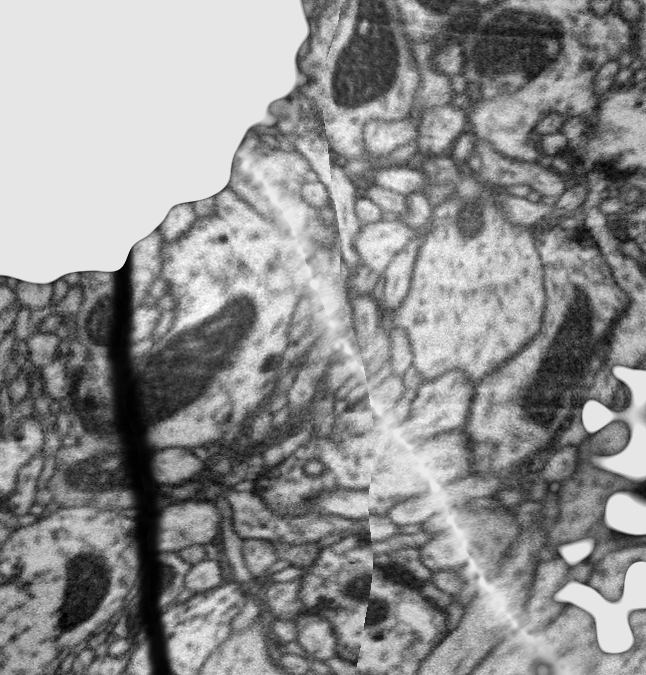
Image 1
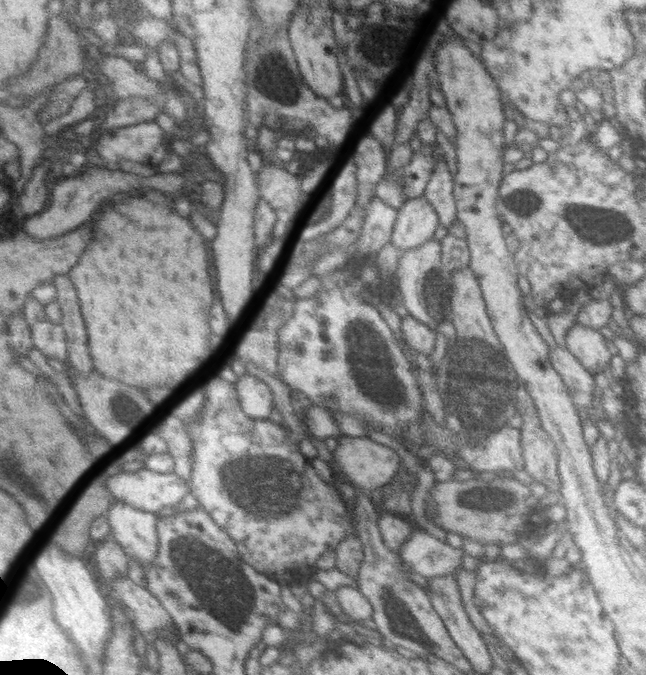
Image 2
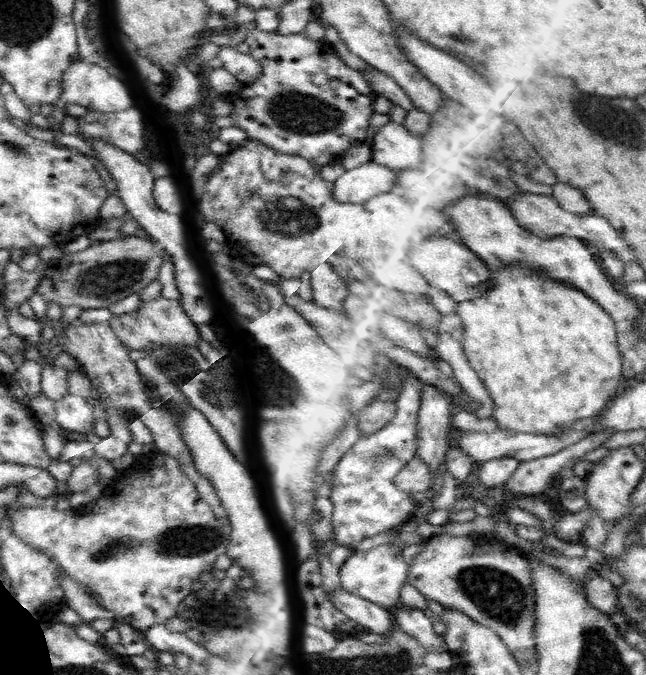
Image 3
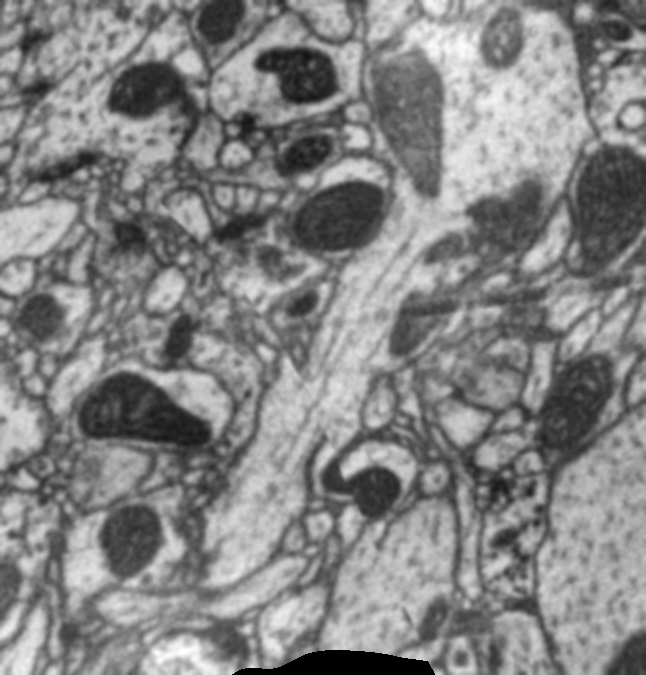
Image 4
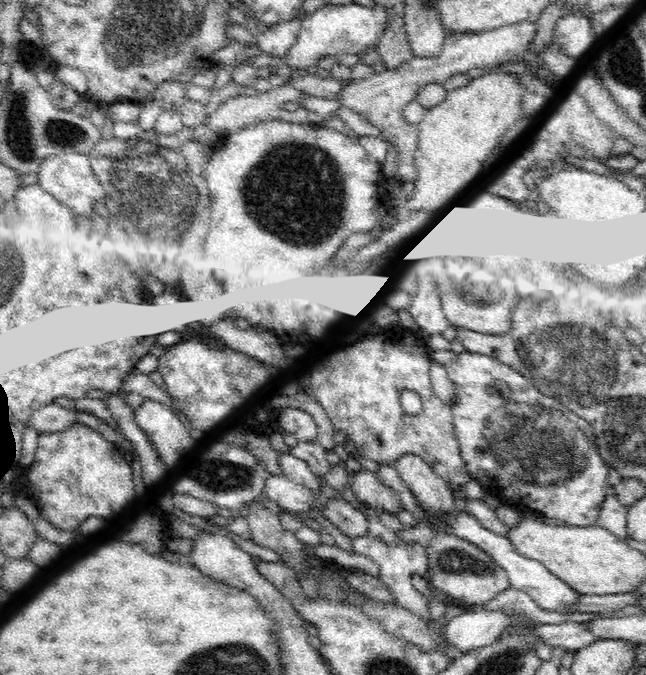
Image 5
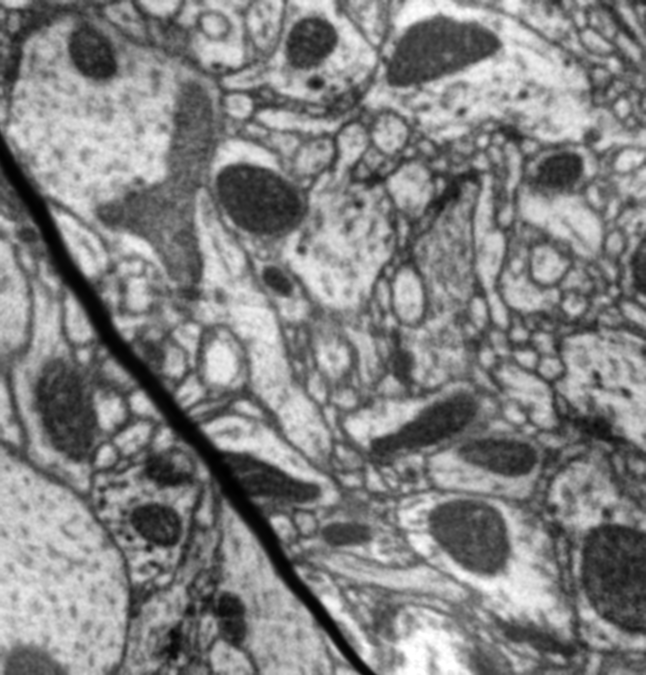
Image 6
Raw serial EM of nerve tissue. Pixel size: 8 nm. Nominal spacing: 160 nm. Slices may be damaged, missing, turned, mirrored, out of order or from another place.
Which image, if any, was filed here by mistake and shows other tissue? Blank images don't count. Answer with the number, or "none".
5

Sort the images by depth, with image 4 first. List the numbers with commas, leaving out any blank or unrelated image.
4, 6, 1, 3, 2

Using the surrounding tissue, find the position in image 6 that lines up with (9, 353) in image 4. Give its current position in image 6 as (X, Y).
(569, 333)

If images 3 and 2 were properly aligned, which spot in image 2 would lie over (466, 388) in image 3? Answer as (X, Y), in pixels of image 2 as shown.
(235, 266)

